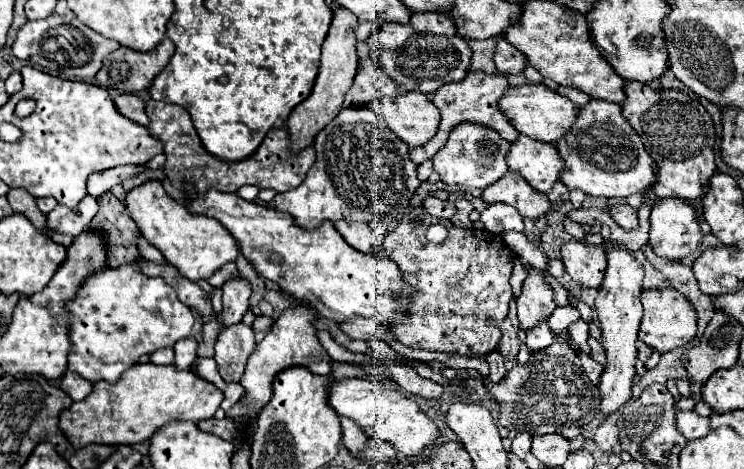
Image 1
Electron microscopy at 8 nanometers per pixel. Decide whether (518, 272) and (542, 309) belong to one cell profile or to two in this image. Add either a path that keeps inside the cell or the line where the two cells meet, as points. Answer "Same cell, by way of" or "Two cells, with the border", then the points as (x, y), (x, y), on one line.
Two cells, with the border (516, 299), (519, 297), (522, 288), (522, 283), (524, 282), (524, 277), (526, 277), (526, 270), (524, 269), (524, 265)

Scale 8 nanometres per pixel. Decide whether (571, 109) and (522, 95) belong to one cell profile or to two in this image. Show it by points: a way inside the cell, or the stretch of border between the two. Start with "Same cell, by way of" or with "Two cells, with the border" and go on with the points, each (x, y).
Same cell, by way of (545, 109)

